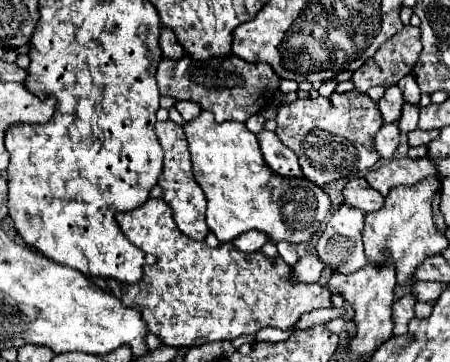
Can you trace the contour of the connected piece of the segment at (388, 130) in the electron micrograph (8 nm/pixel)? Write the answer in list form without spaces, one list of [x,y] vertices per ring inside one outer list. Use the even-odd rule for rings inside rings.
[[[390,122],[390,124],[382,124],[382,128],[378,130],[376,138],[374,138],[374,144],[376,144],[376,150],[380,152],[382,158],[390,158],[396,150],[400,142],[400,128],[398,128],[398,122]]]

